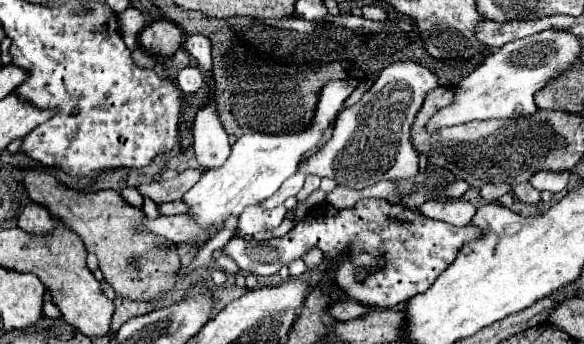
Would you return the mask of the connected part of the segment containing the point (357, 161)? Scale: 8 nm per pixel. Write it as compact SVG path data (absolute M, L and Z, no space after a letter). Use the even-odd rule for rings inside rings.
M400 61L388 65L370 91L350 109L344 109L336 119L332 139L300 163L298 173L282 183L282 187L262 203L264 209L274 209L282 205L288 197L296 197L306 175L318 175L338 181L338 185L346 185L352 189L364 189L376 185L384 179L404 179L410 181L418 173L418 153L410 145L410 127L414 115L422 107L422 99L426 91L434 89L438 79L432 71L414 61Z

